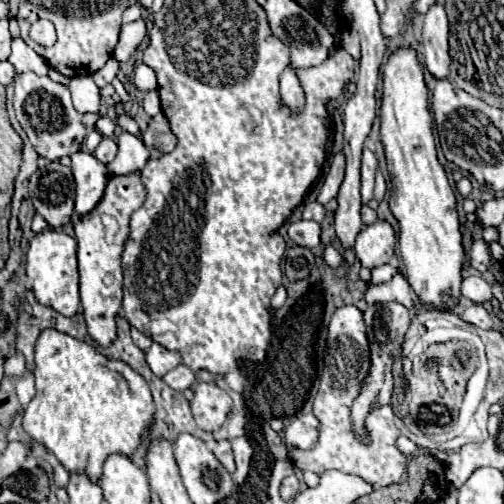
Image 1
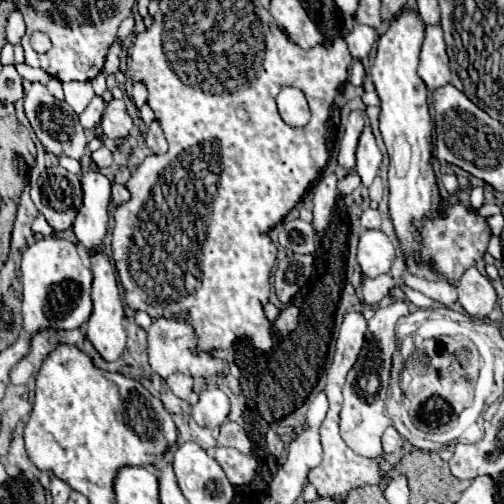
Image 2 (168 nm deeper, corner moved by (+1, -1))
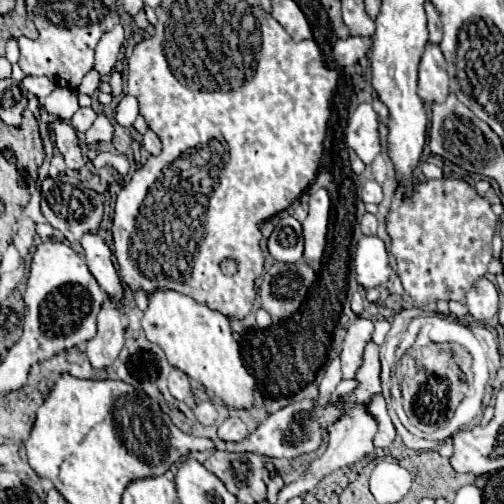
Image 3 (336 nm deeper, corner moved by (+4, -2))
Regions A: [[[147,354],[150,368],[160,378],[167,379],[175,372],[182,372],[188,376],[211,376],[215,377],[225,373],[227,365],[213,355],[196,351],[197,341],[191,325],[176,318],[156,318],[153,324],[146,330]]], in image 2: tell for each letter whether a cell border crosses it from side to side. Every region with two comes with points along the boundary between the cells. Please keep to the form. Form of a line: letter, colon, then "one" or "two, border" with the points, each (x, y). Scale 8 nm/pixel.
A: one

